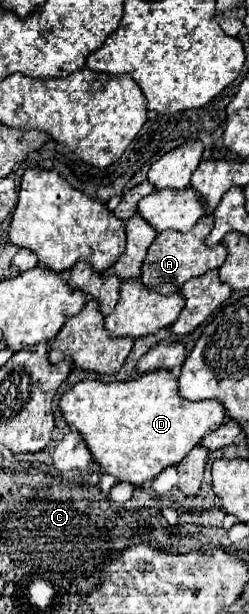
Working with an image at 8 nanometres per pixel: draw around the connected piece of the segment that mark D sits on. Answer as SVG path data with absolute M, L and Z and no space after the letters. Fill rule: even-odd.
M166 369L150 371L140 377L130 377L126 381L98 381L98 379L84 379L72 385L60 399L60 409L64 419L70 427L82 433L94 461L118 481L128 481L132 485L148 485L162 473L166 467L180 463L186 453L200 443L206 433L216 431L224 419L226 411L216 401L186 401L178 393L178 375Z

